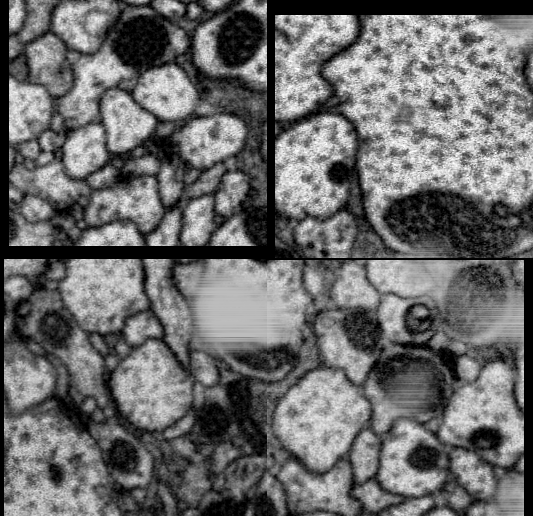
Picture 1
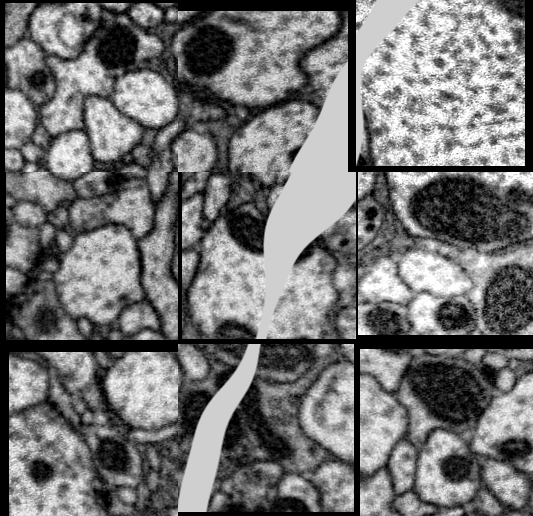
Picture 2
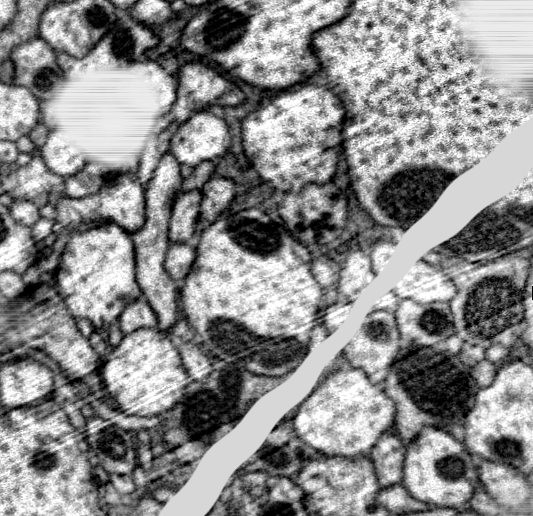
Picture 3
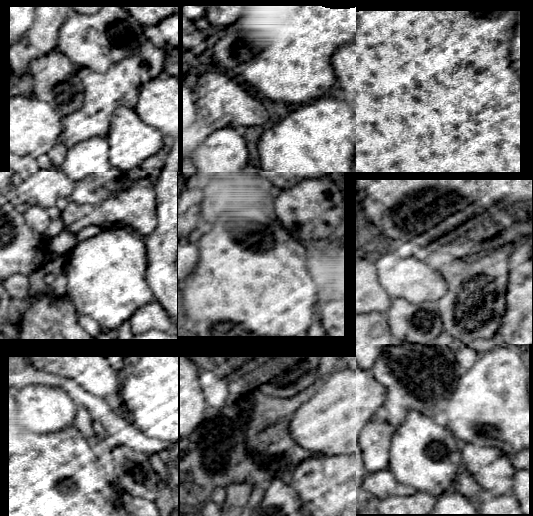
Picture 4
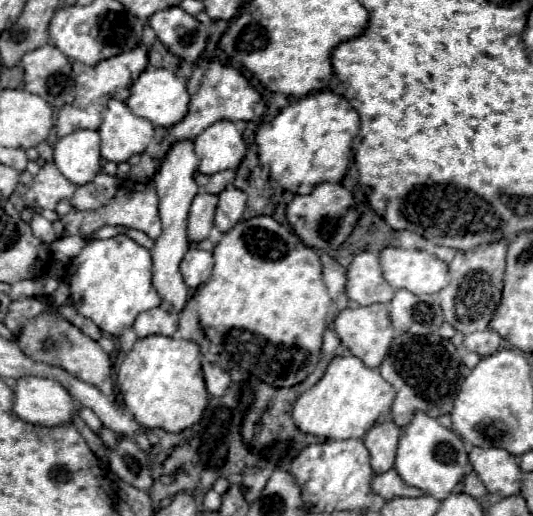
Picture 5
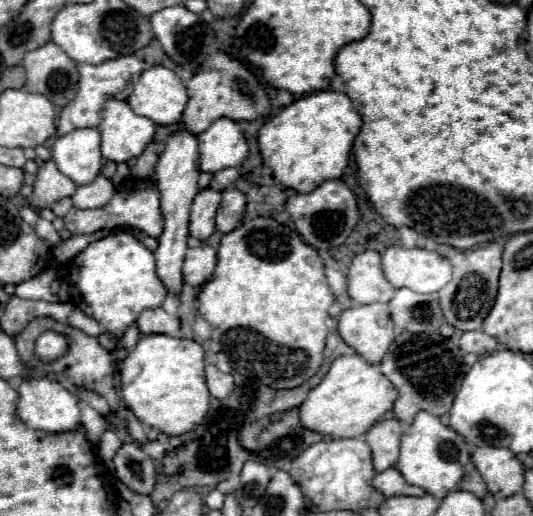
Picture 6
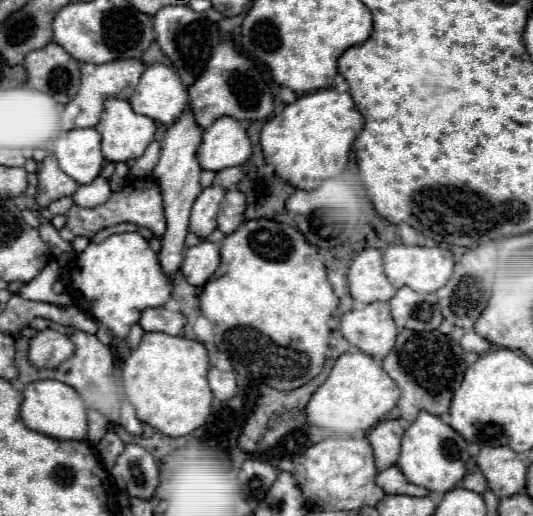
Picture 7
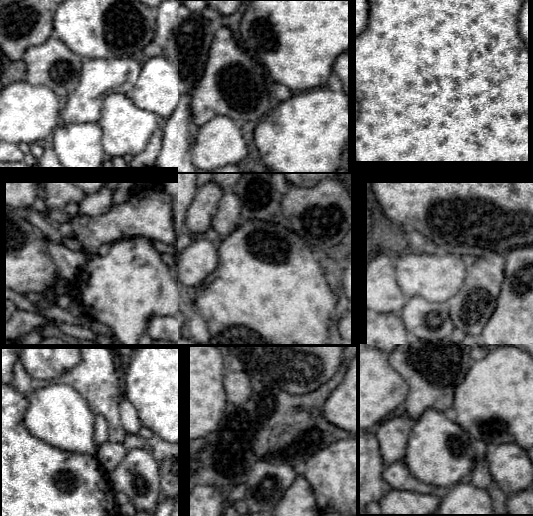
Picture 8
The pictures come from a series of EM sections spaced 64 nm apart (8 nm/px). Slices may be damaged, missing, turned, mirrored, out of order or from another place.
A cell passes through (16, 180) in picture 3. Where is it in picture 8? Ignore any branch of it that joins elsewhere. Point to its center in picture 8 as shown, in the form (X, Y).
(59, 192)

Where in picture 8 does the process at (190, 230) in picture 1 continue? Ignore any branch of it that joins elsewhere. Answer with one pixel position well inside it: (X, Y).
(199, 217)

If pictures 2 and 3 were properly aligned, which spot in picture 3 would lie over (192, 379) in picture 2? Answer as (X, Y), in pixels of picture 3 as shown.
(191, 377)

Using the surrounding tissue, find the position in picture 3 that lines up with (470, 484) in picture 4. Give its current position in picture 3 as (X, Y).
(489, 500)

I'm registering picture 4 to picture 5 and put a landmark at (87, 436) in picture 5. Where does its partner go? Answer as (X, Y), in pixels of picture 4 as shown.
(95, 448)

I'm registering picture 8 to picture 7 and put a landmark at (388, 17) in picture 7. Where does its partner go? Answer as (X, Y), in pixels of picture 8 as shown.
(382, 6)

